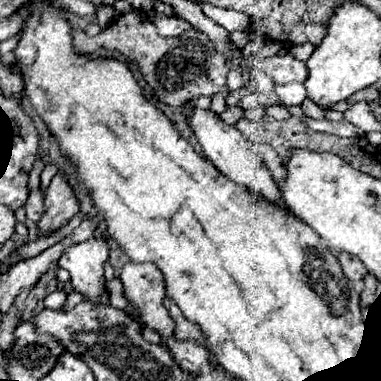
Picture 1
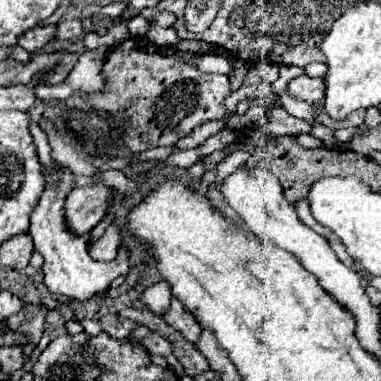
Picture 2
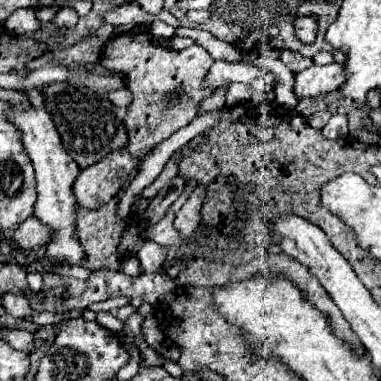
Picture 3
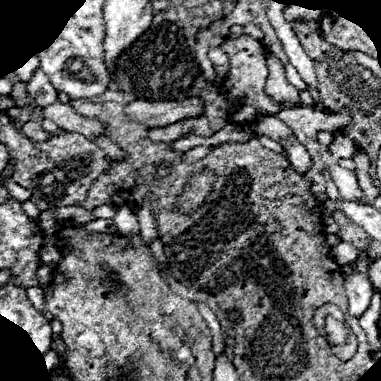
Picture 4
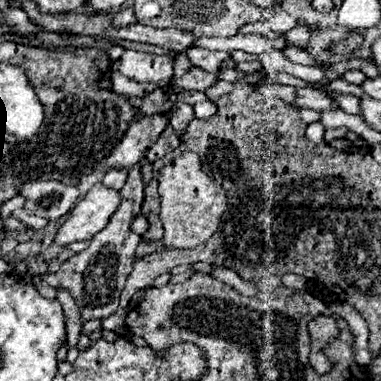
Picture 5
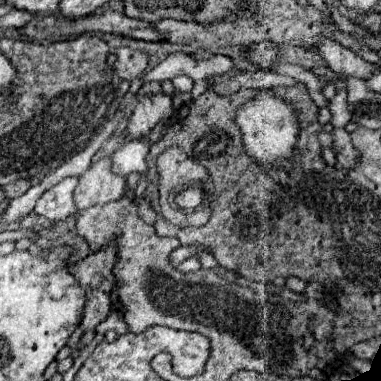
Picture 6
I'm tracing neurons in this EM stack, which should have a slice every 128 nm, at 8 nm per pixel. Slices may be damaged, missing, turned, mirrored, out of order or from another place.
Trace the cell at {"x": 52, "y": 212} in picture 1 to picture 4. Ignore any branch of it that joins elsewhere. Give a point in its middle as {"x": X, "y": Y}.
{"x": 158, "y": 116}

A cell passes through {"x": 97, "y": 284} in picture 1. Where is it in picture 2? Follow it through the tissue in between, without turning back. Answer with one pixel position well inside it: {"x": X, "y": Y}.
{"x": 69, "y": 271}

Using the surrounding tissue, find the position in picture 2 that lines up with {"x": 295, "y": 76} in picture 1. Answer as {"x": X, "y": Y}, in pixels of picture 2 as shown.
{"x": 301, "y": 98}

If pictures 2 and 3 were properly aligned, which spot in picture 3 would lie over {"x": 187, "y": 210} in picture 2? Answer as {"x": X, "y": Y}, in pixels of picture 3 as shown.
{"x": 187, "y": 200}

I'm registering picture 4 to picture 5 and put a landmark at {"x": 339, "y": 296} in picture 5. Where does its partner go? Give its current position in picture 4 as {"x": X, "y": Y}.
{"x": 222, "y": 359}

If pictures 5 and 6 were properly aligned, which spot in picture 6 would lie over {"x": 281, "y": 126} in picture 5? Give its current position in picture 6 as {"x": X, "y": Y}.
{"x": 275, "y": 116}

